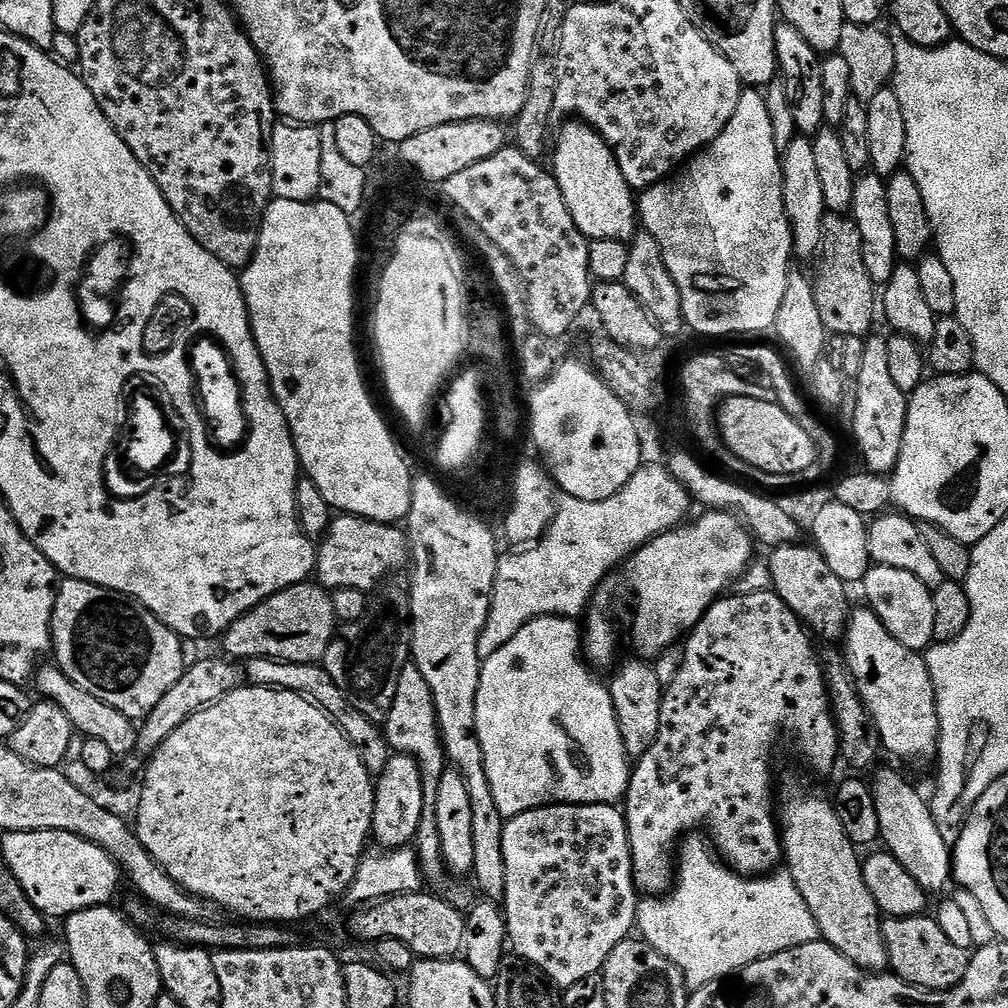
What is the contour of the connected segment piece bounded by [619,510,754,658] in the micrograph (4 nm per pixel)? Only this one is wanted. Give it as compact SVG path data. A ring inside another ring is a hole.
M719 510L703 514L693 524L684 522L653 537L625 559L619 569L636 603L632 644L641 657L659 658L675 645L675 640L683 641L708 607L721 599L753 563L754 537L739 516Z

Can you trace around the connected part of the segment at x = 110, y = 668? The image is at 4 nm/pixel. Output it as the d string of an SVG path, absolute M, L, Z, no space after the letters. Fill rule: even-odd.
M85 580L59 581L52 615L55 663L70 682L106 706L114 706L129 720L143 721L162 702L166 690L182 678L186 667L183 646L181 637L133 596Z

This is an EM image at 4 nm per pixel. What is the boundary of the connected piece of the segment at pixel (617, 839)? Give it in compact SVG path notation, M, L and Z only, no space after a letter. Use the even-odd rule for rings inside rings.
M547 804L544 808L526 810L522 814L511 817L505 823L502 834L502 854L506 854L506 890L502 901L502 911L508 927L508 944L515 955L522 957L523 960L534 965L539 972L544 973L557 989L569 988L574 986L574 982L582 982L582 978L597 975L603 969L606 958L610 958L610 950L614 950L618 942L627 940L633 935L637 927L638 893L632 873L628 824L619 807L611 804Z

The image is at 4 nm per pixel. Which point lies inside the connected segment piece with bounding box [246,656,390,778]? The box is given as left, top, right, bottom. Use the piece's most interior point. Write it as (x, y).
(312, 680)

